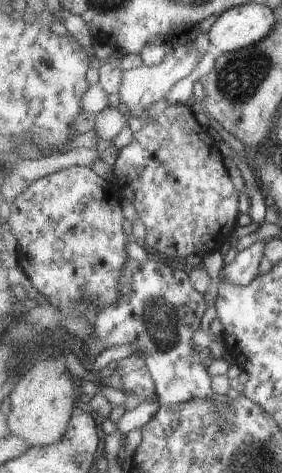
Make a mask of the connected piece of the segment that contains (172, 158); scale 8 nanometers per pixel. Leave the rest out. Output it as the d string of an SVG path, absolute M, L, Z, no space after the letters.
M183 103L170 105L159 119L146 121L143 128L134 133L132 142L121 149L114 173L119 177L124 195L137 205L147 223L150 248L175 259L185 259L189 255L204 258L220 251L225 242L229 242L238 227L241 212L239 191L229 175L224 157L219 137Z

